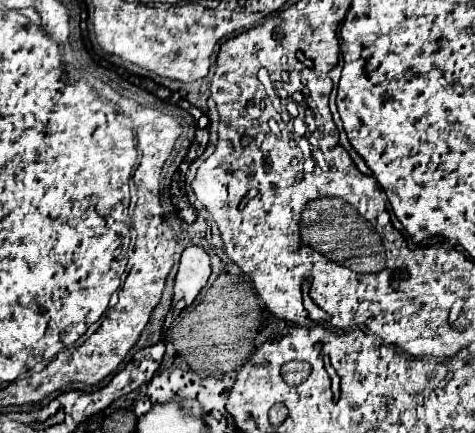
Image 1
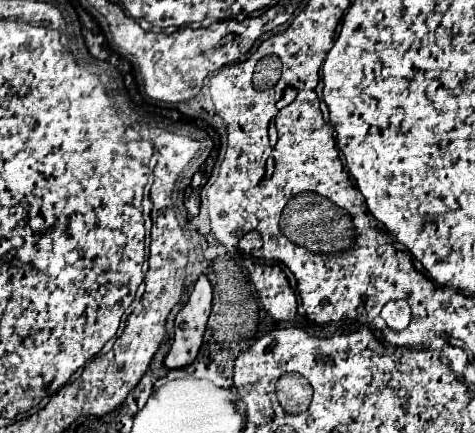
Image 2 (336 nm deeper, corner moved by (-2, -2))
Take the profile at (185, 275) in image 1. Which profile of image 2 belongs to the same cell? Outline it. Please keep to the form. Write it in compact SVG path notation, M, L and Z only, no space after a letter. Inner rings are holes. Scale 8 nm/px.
M201 275L187 305L175 317L175 341L165 357L165 365L169 369L181 369L195 361L203 345L203 335L211 313L211 299L211 283L205 275Z

